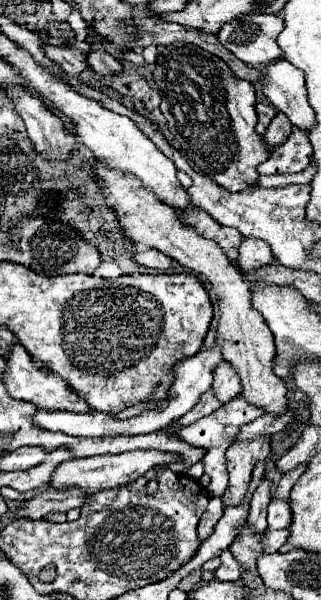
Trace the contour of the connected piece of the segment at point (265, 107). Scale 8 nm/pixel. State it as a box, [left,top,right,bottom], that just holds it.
[255,104,275,134]

